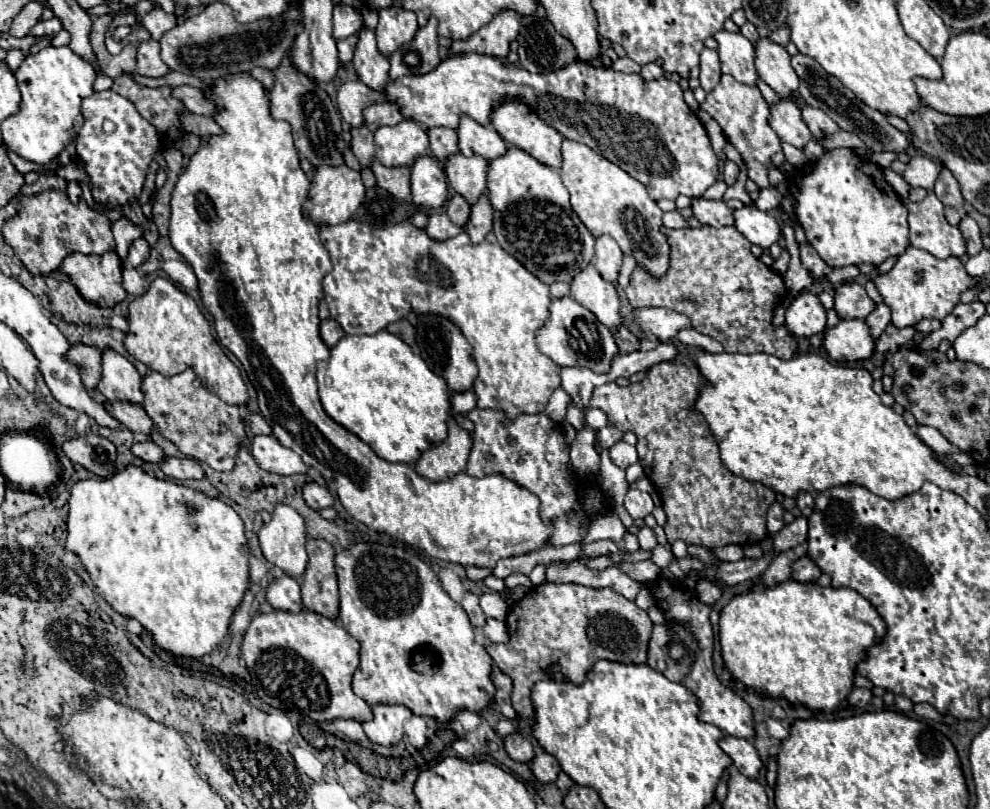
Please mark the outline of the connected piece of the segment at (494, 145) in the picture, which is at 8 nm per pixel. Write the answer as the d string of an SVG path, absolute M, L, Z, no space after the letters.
M461 115L457 135L459 135L459 151L463 155L477 153L489 161L507 151L505 141L501 139L501 135L497 135L497 131L491 125L481 125L473 121L469 115Z

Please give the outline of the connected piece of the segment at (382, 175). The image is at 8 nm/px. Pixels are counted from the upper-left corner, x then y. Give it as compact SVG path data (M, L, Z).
M373 159L371 171L377 179L377 187L387 189L391 195L411 201L411 187L409 187L409 167L385 167L377 159Z

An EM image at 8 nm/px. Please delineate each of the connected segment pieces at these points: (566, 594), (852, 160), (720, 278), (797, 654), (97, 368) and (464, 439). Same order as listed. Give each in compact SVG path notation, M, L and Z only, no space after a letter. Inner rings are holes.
M547 581L533 587L511 607L507 627L509 643L491 643L487 653L513 681L513 709L523 717L533 717L529 693L535 681L545 679L543 669L547 665L559 663L561 673L567 679L581 683L597 659L645 663L653 623L647 611L609 587L595 589L585 585L555 585Z
M839 147L825 151L815 163L799 169L791 179L789 195L797 201L795 215L805 231L807 243L819 253L819 257L831 267L845 265L881 265L889 257L901 257L909 247L909 227L907 227L907 207L895 193L895 189L885 181L883 169L857 155L853 149Z
M661 227L661 233L667 235L667 241L669 241L669 247L671 247L671 251L669 251L669 269L667 269L667 273L665 273L663 277L655 277L655 275L651 275L643 265L637 265L637 267L635 267L635 271L633 271L633 275L631 275L631 281L629 281L629 285L627 285L627 289L625 289L627 299L629 299L629 303L631 303L633 307L665 307L665 309L673 309L673 311L677 311L677 313L683 313L683 315L689 317L691 327L693 327L695 331L717 339L717 341L723 345L723 349L729 351L729 353L759 353L759 351L761 351L761 353L777 355L779 359L793 359L793 357L797 355L797 341L791 337L789 329L787 329L785 325L773 325L775 307L787 297L785 281L783 281L783 277L781 277L779 273L775 273L771 267L767 267L761 259L757 259L757 257L751 253L751 243L749 243L735 227L719 227L719 229L715 229L715 227L697 227L697 229L693 229L693 227L685 227L685 229L667 229L667 227Z
M785 581L763 591L735 595L721 611L719 643L727 669L747 687L763 691L771 697L783 697L789 703L801 703L809 709L835 709L849 697L855 683L855 669L867 657L873 643L881 643L887 625L877 609L847 587L821 587L819 583Z
M73 343L67 351L67 359L79 369L81 381L87 391L93 391L97 387L97 379L101 375L101 351L93 345L85 343Z
M451 417L447 439L441 443L433 443L415 463L415 469L419 475L431 479L431 481L445 481L467 467L467 459L471 453L473 437L469 431L457 425L457 421Z

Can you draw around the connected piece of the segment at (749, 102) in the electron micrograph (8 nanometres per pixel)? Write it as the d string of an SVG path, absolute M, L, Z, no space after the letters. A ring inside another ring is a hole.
M723 75L719 85L711 93L707 93L703 103L696 102L691 89L684 91L684 100L693 111L699 109L706 111L721 125L727 141L733 143L737 147L737 151L743 155L743 159L747 161L749 179L753 179L759 189L769 187L767 171L771 169L771 155L781 149L781 145L779 145L781 141L779 141L777 133L767 123L769 105L763 99L759 87L739 83L731 75Z

